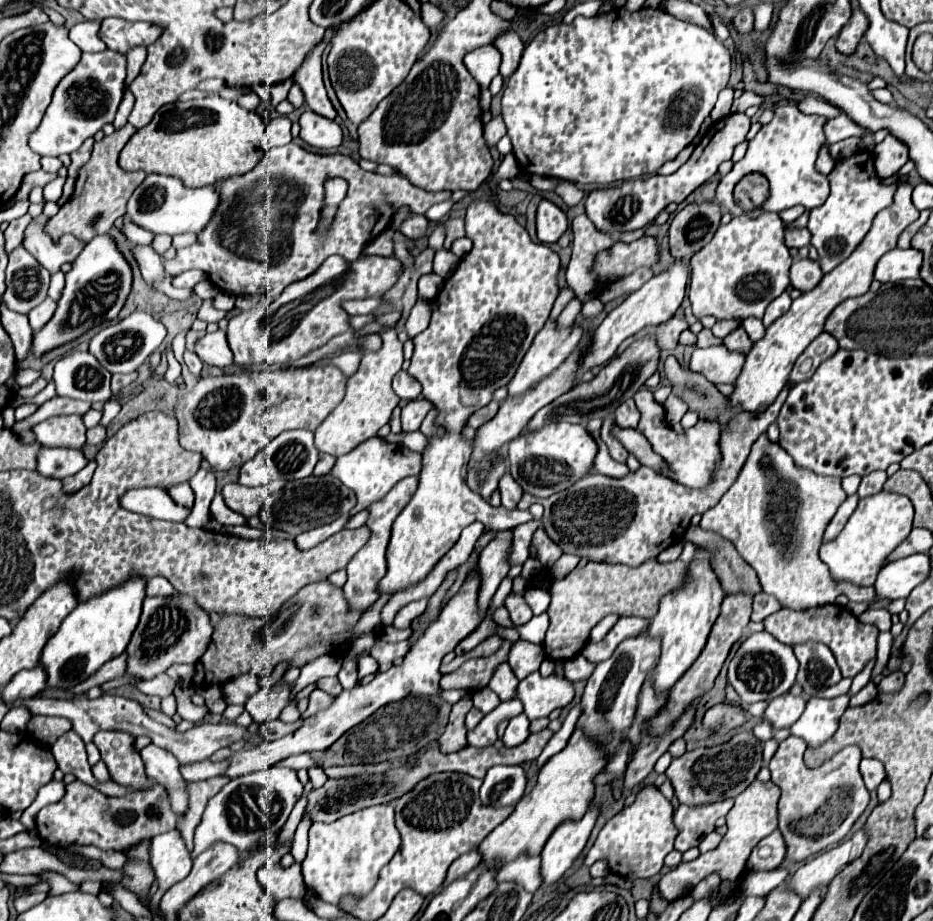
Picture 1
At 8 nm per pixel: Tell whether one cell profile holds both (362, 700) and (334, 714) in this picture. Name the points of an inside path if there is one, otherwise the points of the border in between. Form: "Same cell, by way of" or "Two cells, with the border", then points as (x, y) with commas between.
Same cell, by way of (348, 709)

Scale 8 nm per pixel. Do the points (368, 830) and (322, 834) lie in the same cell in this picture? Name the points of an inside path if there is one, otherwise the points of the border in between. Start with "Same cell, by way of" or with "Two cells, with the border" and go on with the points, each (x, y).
Same cell, by way of (345, 837)

